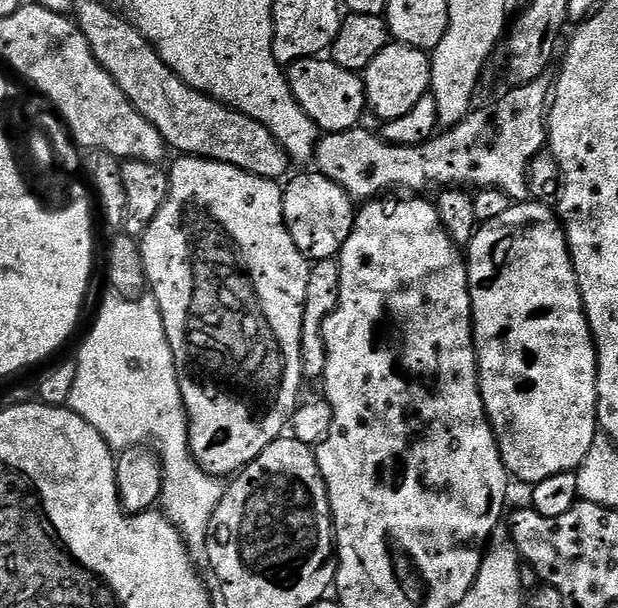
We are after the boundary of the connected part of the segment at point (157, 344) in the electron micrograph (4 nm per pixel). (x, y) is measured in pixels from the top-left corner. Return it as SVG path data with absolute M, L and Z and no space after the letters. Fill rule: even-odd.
M153 295L136 300L109 299L103 302L94 329L76 355L78 369L68 407L84 418L111 450L146 446L154 440L153 447L162 461L161 511L182 533L191 553L201 553L210 519L222 500L223 481L209 476L190 455L188 422L172 346L168 346L168 334Z

